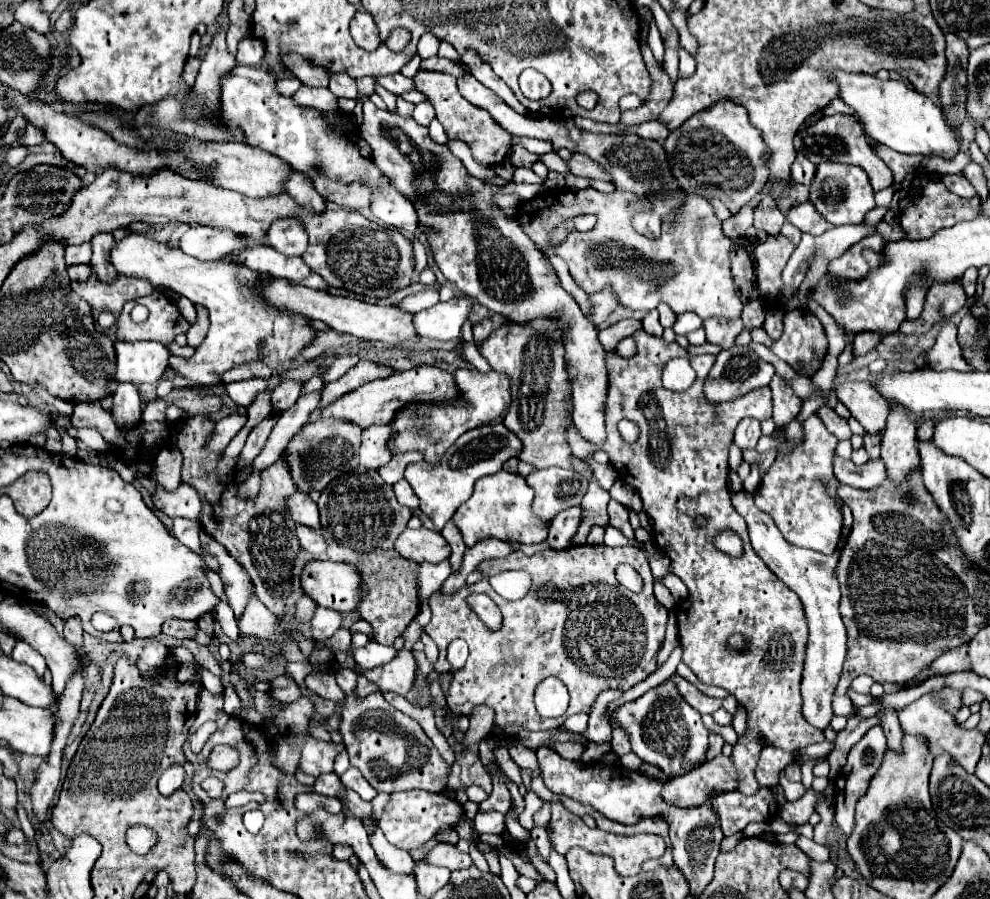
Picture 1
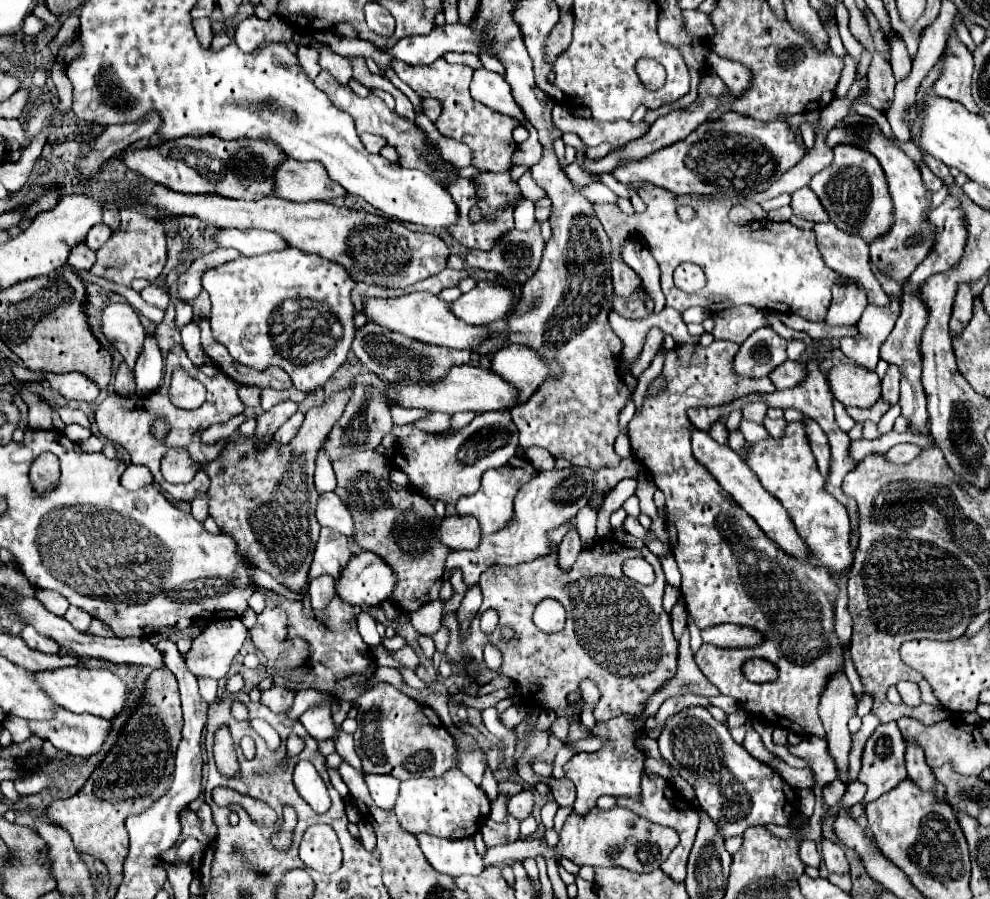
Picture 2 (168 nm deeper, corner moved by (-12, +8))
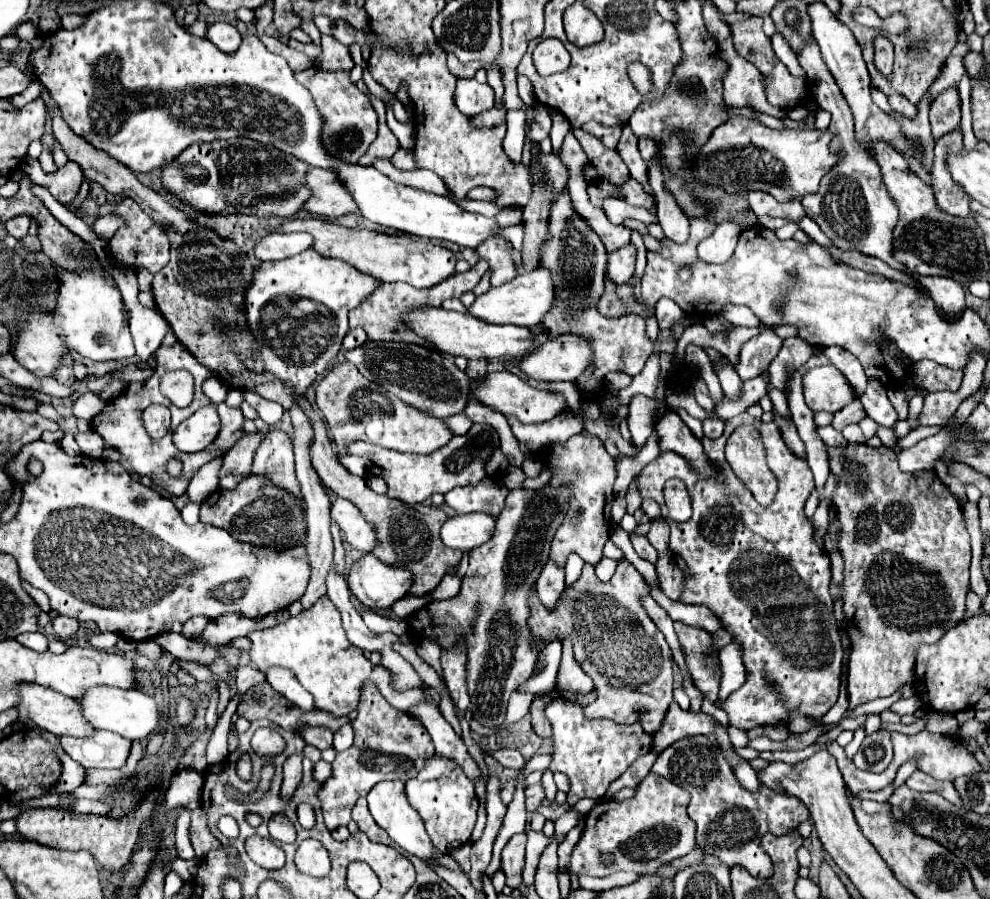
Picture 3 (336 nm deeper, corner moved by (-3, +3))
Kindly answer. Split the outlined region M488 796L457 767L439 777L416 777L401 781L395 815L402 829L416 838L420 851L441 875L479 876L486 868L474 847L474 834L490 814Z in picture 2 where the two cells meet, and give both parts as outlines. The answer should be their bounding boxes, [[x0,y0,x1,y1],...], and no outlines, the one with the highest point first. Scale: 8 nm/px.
[[395,767,490,839],[413,832,486,876]]

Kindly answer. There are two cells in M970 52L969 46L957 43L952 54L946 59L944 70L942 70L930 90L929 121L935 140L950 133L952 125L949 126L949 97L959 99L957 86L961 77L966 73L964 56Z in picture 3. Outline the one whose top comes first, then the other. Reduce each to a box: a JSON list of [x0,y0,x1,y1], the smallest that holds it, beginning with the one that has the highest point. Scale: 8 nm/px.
[[929,43,970,100],[929,86,959,140]]

